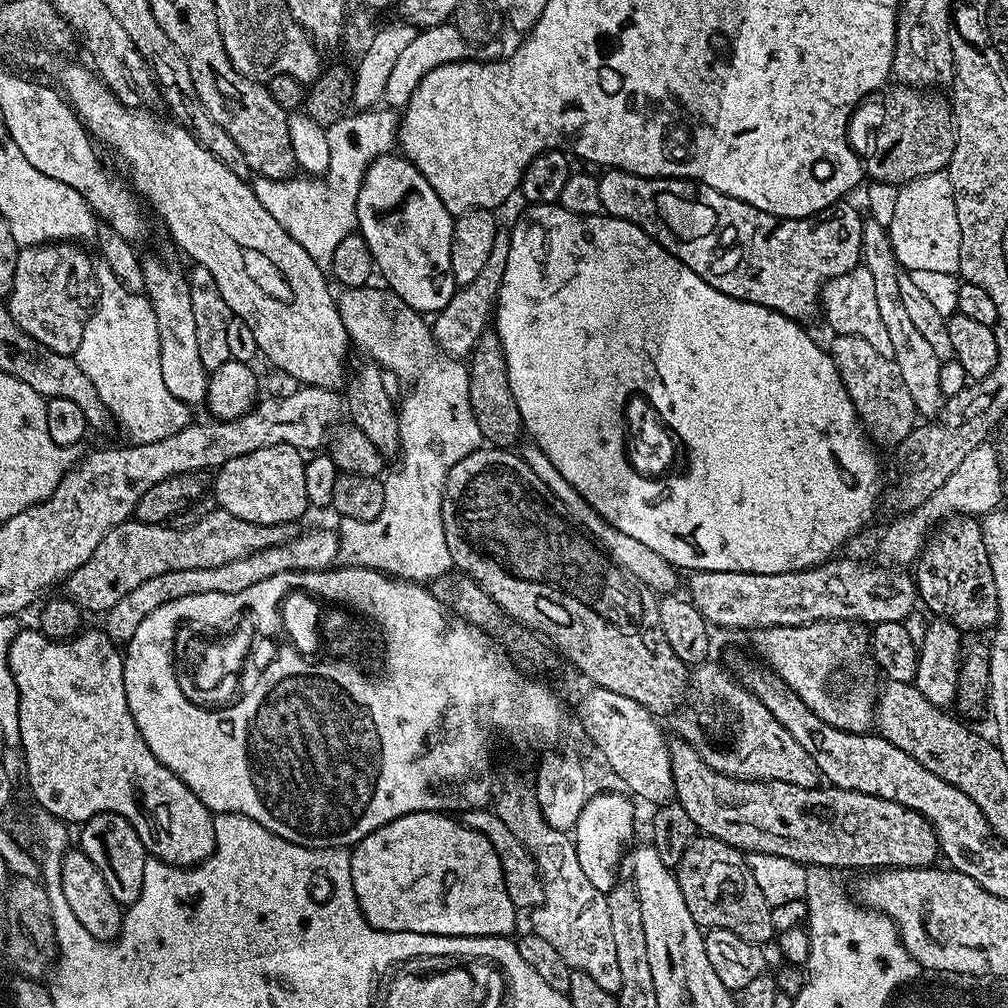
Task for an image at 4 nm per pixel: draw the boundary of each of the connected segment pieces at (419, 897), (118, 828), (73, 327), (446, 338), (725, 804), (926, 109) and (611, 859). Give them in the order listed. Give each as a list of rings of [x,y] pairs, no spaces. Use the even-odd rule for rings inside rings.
[[[411,812],[389,824],[383,824],[368,836],[362,837],[350,852],[350,870],[347,879],[354,886],[354,894],[358,906],[362,910],[364,920],[379,932],[413,932],[414,934],[442,934],[443,936],[506,936],[511,937],[516,928],[518,910],[514,902],[510,902],[510,894],[506,890],[502,862],[494,850],[494,846],[478,830],[468,828],[459,819],[443,812]]]
[[[100,812],[83,821],[80,830],[78,848],[102,872],[102,877],[110,886],[110,891],[117,902],[121,906],[132,904],[138,898],[138,894],[142,894],[142,870],[150,859],[148,853],[144,851],[144,843],[138,838],[134,826],[130,826],[130,822],[118,814]]]
[[[72,242],[21,247],[12,292],[6,297],[10,314],[22,331],[42,346],[71,357],[82,342],[82,330],[94,304],[94,264],[80,248]]]
[[[506,226],[497,227],[485,268],[481,269],[481,273],[472,282],[457,287],[452,293],[450,302],[435,315],[431,327],[432,334],[445,355],[453,358],[467,357],[482,333],[489,327],[495,311],[497,294],[500,292],[501,283],[508,268],[511,241],[511,229]]]
[[[676,742],[670,748],[672,754],[672,777],[674,778],[674,796],[679,804],[684,807],[686,814],[695,822],[697,829],[703,835],[713,836],[715,840],[721,840],[731,846],[739,848],[741,852],[761,852],[762,854],[778,854],[778,858],[790,858],[794,862],[805,866],[815,866],[817,868],[868,868],[864,870],[883,870],[886,868],[927,868],[935,865],[938,860],[938,845],[936,843],[936,832],[932,829],[932,824],[920,812],[910,810],[893,800],[883,800],[870,794],[855,792],[849,788],[833,788],[831,786],[817,786],[815,788],[803,788],[794,786],[790,782],[778,782],[777,780],[735,780],[732,776],[723,776],[716,772],[692,749],[689,744]]]
[[[919,88],[896,89],[884,100],[884,121],[880,124],[880,133],[876,136],[876,145],[872,148],[872,157],[866,160],[866,172],[875,183],[903,186],[912,180],[922,178],[926,174],[945,171],[954,154],[956,145],[956,129],[949,101],[939,100],[939,95],[929,94]]]
[[[600,792],[597,796],[596,793],[589,795],[582,814],[578,814],[574,829],[578,866],[582,866],[586,879],[605,894],[611,892],[621,879],[620,859],[624,856],[624,847],[627,846],[628,839],[632,836],[632,827],[636,824],[637,805],[627,795],[624,796],[611,796],[608,792]]]

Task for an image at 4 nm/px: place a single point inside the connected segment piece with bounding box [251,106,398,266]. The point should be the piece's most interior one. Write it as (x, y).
(318, 213)

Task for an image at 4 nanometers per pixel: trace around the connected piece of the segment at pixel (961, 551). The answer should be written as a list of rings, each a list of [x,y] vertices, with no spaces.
[[[955,515],[939,525],[936,537],[929,539],[914,564],[916,590],[922,604],[929,608],[933,617],[949,620],[961,633],[991,629],[998,618],[998,590],[994,586],[994,570],[990,570],[990,558],[986,554],[986,542],[980,529],[981,521],[971,515]]]

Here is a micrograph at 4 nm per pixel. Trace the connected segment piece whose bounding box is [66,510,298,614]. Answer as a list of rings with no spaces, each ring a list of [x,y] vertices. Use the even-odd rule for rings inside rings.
[[[223,510],[207,512],[194,526],[173,528],[163,524],[142,524],[129,518],[123,524],[114,526],[98,542],[98,550],[78,570],[74,570],[66,581],[67,595],[85,613],[106,614],[130,590],[138,590],[142,582],[158,578],[158,574],[178,570],[206,570],[246,558],[258,550],[282,546],[298,534],[295,523],[255,524],[246,518],[234,518],[234,514]]]

